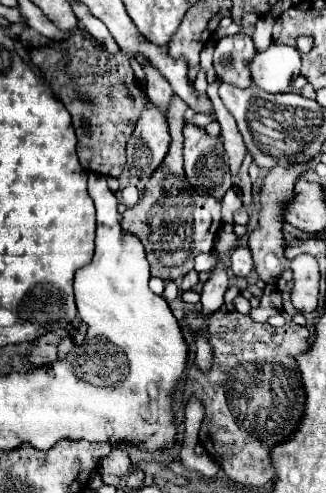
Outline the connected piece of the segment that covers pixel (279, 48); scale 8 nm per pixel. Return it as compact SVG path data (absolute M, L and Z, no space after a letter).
M273 43L269 49L255 53L249 69L257 87L267 93L281 93L287 91L299 75L301 57L295 47Z

